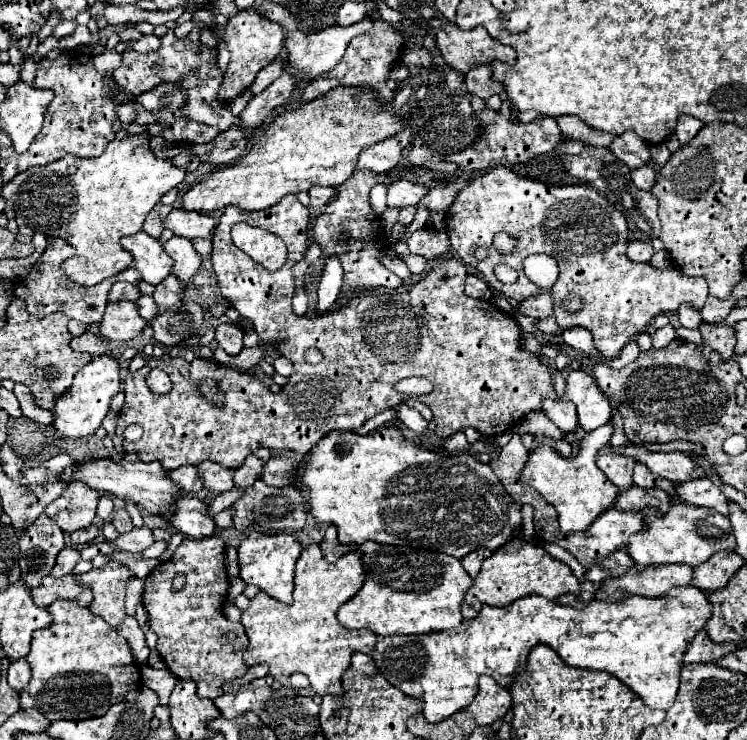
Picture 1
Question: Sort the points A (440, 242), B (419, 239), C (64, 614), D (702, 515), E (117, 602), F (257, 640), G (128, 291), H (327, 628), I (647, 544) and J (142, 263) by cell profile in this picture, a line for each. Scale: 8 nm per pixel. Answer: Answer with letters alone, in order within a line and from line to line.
A B
C
D I
E
F H
G
J

